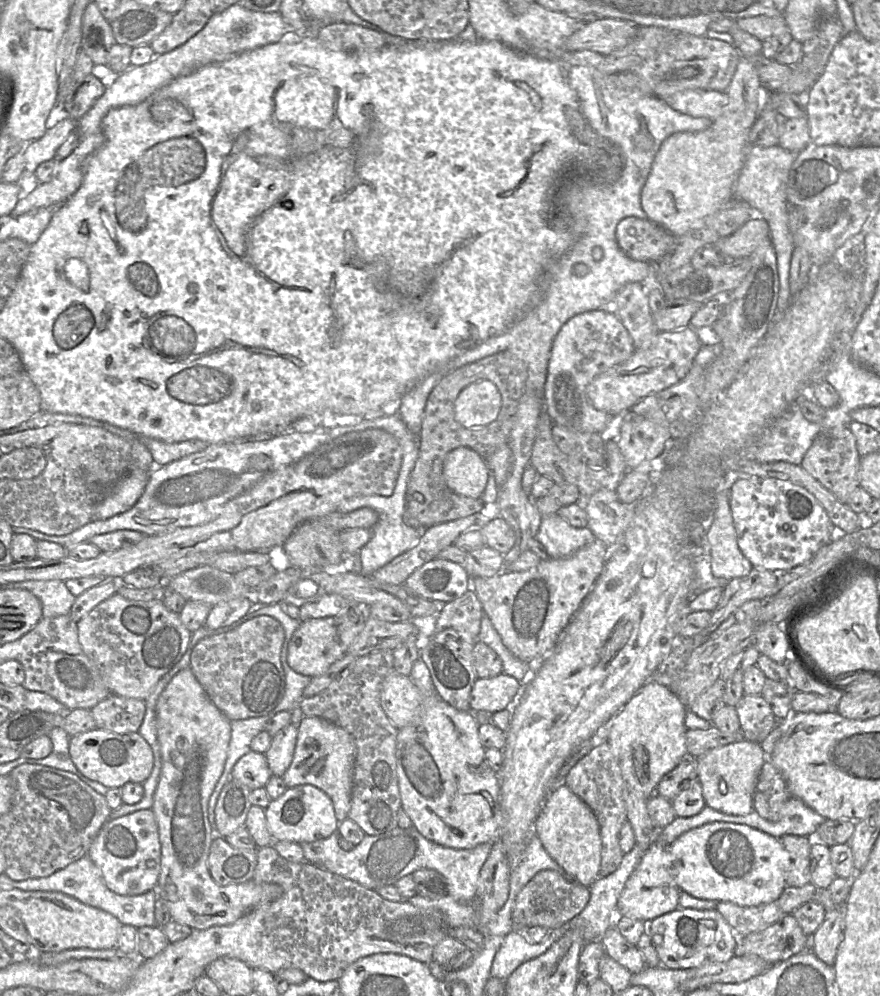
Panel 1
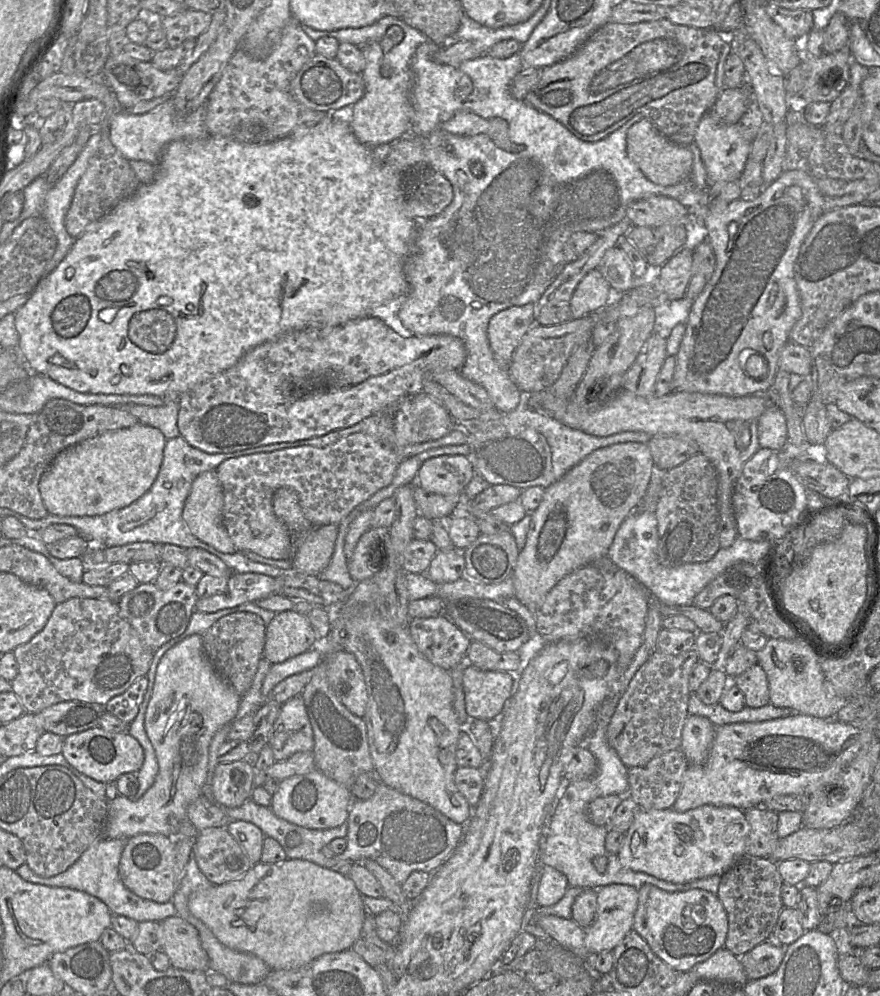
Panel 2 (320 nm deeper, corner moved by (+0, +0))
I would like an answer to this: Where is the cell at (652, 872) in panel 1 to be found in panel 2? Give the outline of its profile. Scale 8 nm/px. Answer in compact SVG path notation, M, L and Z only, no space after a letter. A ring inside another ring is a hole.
M610 884L597 890L596 916L585 928L585 946L591 954L612 951L633 929L638 889Z

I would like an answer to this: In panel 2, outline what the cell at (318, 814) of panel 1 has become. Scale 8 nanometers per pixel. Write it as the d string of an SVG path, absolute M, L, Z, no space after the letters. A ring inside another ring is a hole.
M316 769L282 780L270 808L279 818L292 824L310 829L330 829L347 822L353 799L350 789Z

